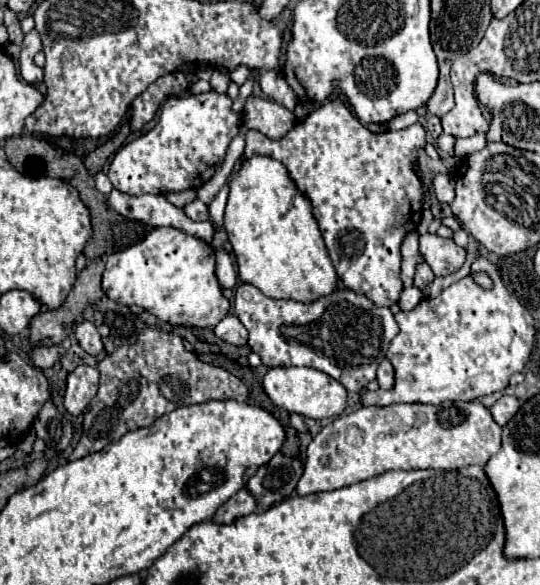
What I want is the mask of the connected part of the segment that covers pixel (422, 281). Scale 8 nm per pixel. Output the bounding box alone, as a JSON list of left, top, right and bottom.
[415,262,435,290]

